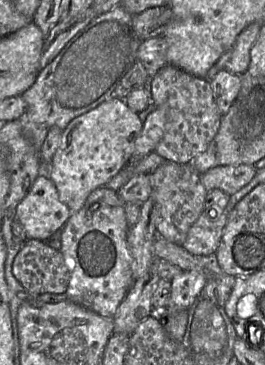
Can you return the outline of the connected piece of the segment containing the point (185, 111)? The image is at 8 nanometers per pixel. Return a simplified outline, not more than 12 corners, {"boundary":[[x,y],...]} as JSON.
{"boundary":[[167,65],[146,87],[166,116],[154,152],[191,163],[222,119],[209,80]]}

